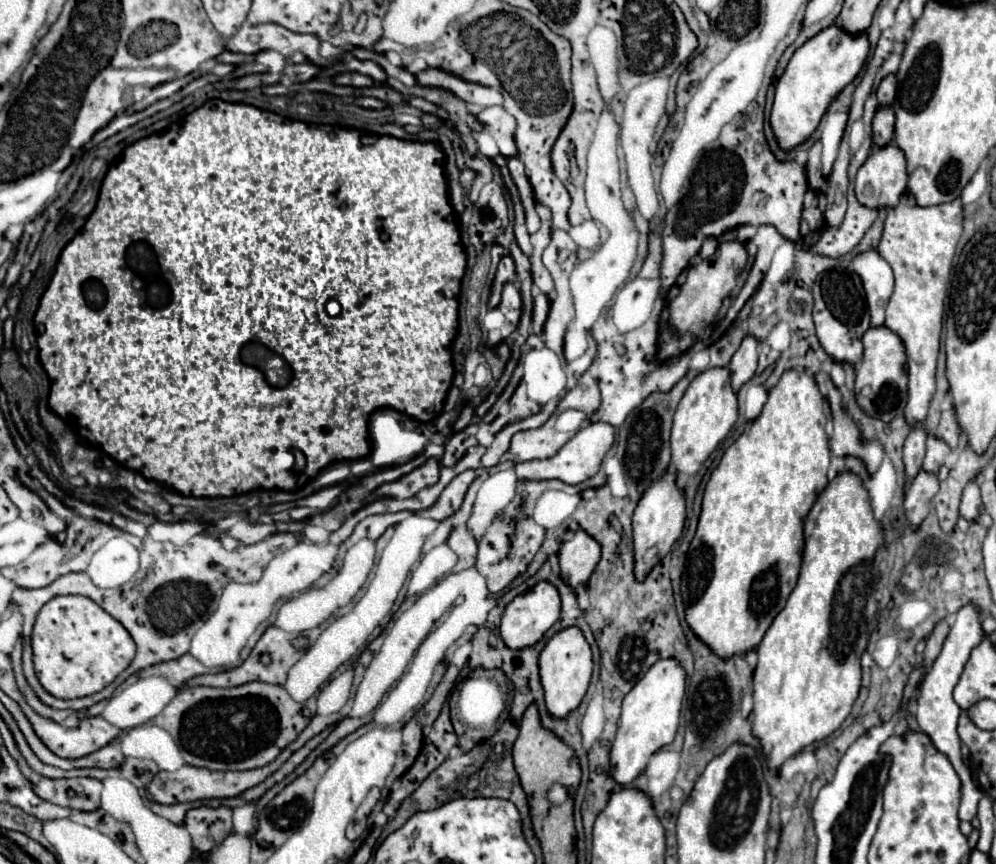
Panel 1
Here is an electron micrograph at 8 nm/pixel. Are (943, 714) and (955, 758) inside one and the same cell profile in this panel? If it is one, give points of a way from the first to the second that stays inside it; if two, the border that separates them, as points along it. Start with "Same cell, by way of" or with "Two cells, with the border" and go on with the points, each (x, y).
Same cell, by way of (953, 750)

